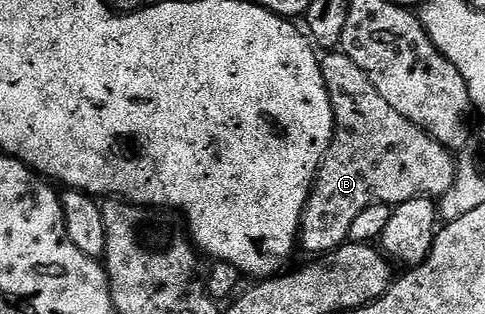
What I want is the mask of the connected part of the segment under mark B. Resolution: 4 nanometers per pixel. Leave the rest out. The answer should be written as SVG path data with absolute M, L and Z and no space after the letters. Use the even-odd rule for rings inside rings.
M331 50L320 59L321 78L325 78L325 90L333 106L335 133L331 139L329 150L315 174L315 182L311 185L311 197L303 207L301 221L301 248L311 254L334 252L348 243L351 227L361 210L369 210L369 206L378 204L404 204L418 196L442 198L455 187L457 171L456 157L441 142L437 142L425 130L421 130L409 118L397 114L381 94L377 94L377 86L369 82L365 70L353 62L341 50Z

